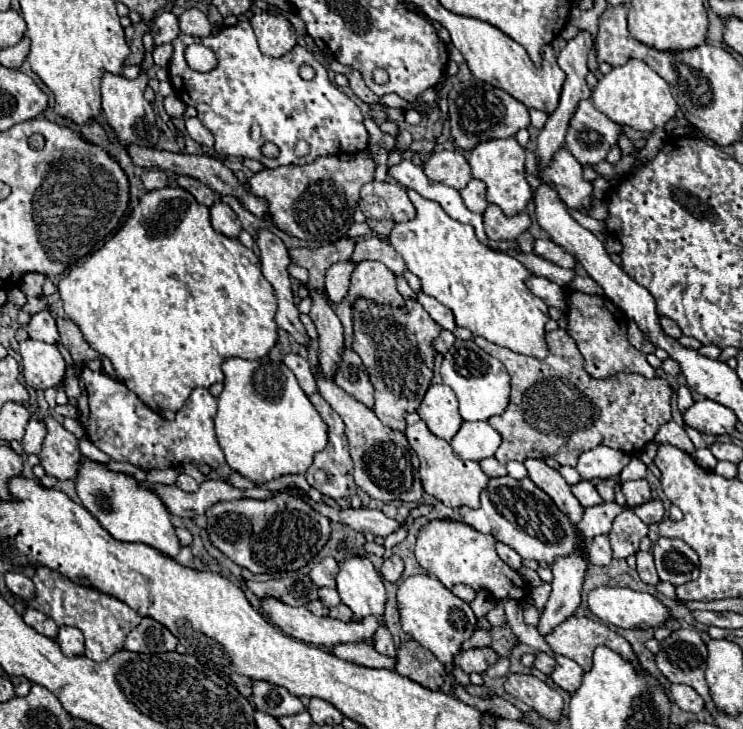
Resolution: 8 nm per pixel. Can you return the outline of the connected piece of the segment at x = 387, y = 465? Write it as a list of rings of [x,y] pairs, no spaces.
[[[320,365],[314,369],[318,393],[330,403],[330,407],[342,417],[346,425],[346,437],[350,445],[350,457],[354,461],[354,479],[360,489],[364,489],[372,499],[380,501],[420,501],[422,485],[418,477],[418,455],[408,445],[404,433],[384,427],[380,419],[374,415],[370,407],[348,395],[344,389],[336,385],[332,377],[328,377]]]

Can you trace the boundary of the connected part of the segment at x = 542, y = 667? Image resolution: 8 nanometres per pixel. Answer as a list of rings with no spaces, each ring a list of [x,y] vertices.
[[[538,653],[536,659],[534,659],[534,667],[546,675],[550,675],[550,671],[554,671],[554,657],[548,655],[548,653]]]

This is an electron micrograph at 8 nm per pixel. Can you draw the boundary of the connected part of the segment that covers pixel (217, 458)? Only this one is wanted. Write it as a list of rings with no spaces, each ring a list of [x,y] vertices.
[[[84,367],[80,373],[82,395],[78,399],[78,421],[86,431],[86,437],[108,457],[122,463],[132,463],[142,471],[182,467],[184,463],[192,465],[210,465],[212,469],[222,467],[224,455],[214,435],[214,415],[216,415],[216,397],[208,389],[196,387],[186,405],[176,413],[174,421],[164,419],[154,413],[148,405],[138,399],[124,383],[108,379],[104,373],[94,373]]]

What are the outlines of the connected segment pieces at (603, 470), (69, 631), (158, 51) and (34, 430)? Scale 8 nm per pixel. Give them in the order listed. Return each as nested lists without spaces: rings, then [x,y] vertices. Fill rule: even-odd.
[[[598,445],[580,455],[576,469],[578,469],[580,477],[586,481],[608,479],[608,477],[616,477],[630,459],[632,457],[626,455],[624,451],[616,451],[606,445]]]
[[[60,627],[60,633],[58,633],[56,641],[62,647],[64,655],[68,655],[68,657],[84,655],[84,635],[82,635],[80,629],[76,629],[76,627]]]
[[[170,43],[154,47],[154,53],[152,53],[154,63],[156,63],[158,67],[166,67],[166,65],[170,63],[170,59],[172,59],[172,53],[174,53],[174,47],[172,47]]]
[[[30,419],[28,427],[26,427],[26,433],[24,433],[24,437],[22,437],[24,453],[26,453],[26,455],[30,455],[30,453],[38,455],[38,453],[40,453],[40,449],[42,449],[44,435],[46,435],[44,425],[42,425],[40,421],[36,421],[36,419]]]

